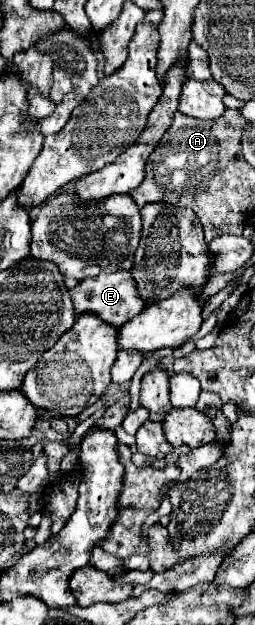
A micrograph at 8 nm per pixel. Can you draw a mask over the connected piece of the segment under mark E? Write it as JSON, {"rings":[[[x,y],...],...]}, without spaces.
{"rings":[[[115,271],[109,275],[97,275],[97,279],[83,279],[75,289],[71,289],[71,295],[73,305],[77,307],[77,315],[93,311],[103,321],[115,327],[123,327],[129,319],[133,319],[133,315],[137,315],[145,307],[145,301],[137,295],[137,283],[129,271]]]}

